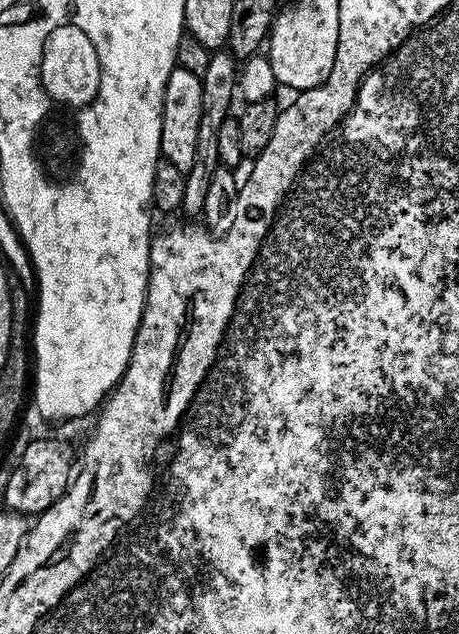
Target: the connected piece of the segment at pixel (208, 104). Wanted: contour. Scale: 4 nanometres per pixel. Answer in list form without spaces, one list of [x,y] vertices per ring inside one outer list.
[[[222,48],[210,53],[207,60],[207,72],[201,77],[203,88],[203,116],[199,116],[199,136],[195,136],[195,164],[185,175],[185,187],[183,188],[183,204],[180,208],[186,219],[197,220],[203,215],[203,200],[207,200],[207,188],[211,185],[211,176],[215,176],[219,165],[219,128],[223,128],[225,119],[230,117],[233,106],[233,98],[238,97],[237,76],[239,73],[238,59]]]

